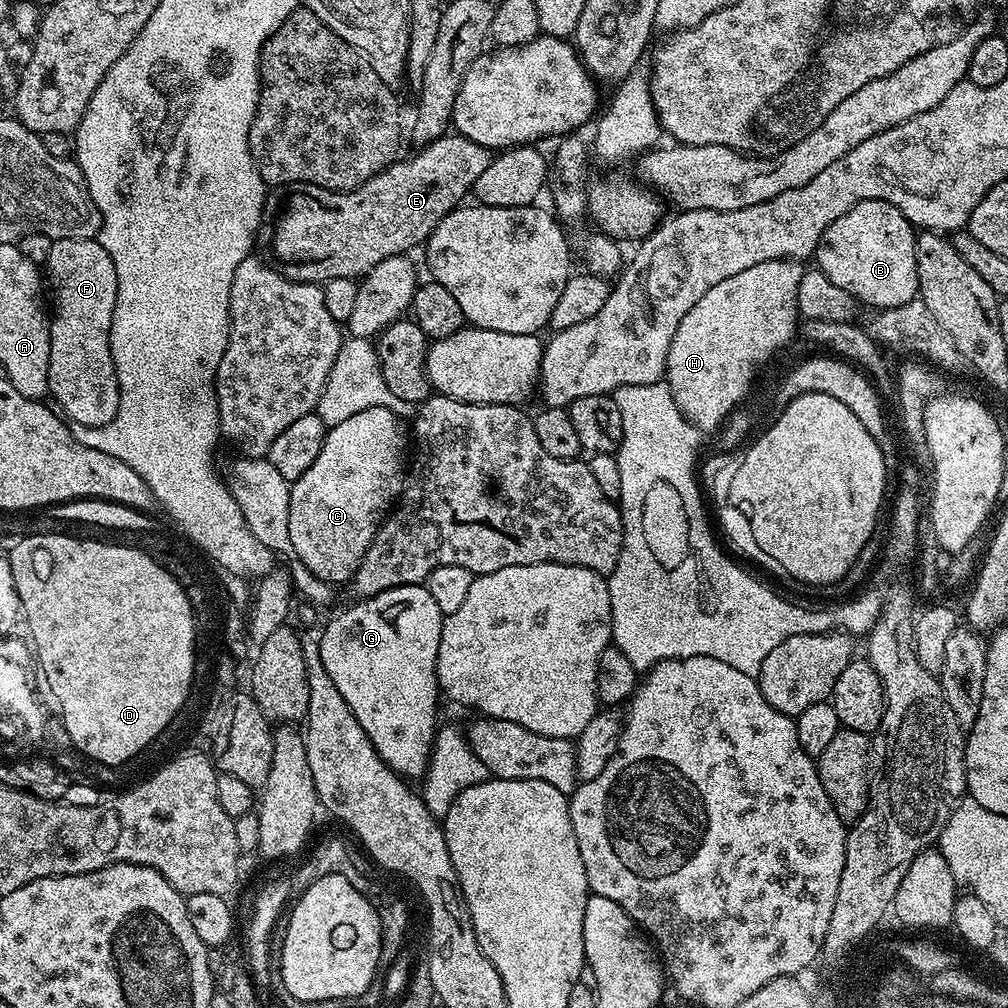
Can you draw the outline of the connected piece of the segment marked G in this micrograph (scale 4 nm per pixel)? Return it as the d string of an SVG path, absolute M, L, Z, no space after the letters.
M407 584L391 588L385 592L380 592L377 596L369 596L361 599L360 604L353 608L348 608L345 612L340 612L324 628L324 633L319 633L318 639L321 648L322 665L326 668L326 673L338 688L338 694L346 700L346 704L353 711L354 718L358 720L362 730L369 736L374 750L391 768L405 778L423 777L425 770L428 769L428 759L432 753L432 743L436 737L438 721L436 721L436 696L438 697L438 685L436 682L436 659L438 658L438 642L442 638L442 626L444 625L444 615L438 610L438 602L430 598L427 587L424 584Z

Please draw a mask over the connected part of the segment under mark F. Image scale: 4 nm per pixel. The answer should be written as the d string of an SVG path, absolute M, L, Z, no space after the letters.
M58 239L53 241L50 258L47 259L44 265L44 272L49 291L50 288L52 290L52 298L50 294L50 300L51 303L52 300L54 302L54 310L52 306L50 316L50 358L47 376L49 395L58 402L59 405L57 407L71 423L85 428L97 428L98 426L108 425L113 420L115 414L117 414L118 406L120 405L120 387L117 384L117 374L114 370L113 355L110 354L109 346L110 323L113 321L114 306L117 302L117 270L114 269L113 259L110 258L110 254L106 253L105 248L97 239Z

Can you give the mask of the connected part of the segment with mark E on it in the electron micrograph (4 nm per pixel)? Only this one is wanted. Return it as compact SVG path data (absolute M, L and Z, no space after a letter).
M445 134L430 141L430 143L423 145L413 156L408 156L397 159L395 162L388 165L378 174L374 174L374 178L370 178L362 186L358 186L349 192L335 192L329 188L322 186L314 186L313 184L294 184L291 186L284 186L279 189L280 192L276 196L276 212L280 217L277 220L269 219L267 222L261 223L258 233L259 243L272 244L272 252L276 255L274 259L274 267L277 272L282 273L286 278L297 280L298 282L306 282L307 284L320 284L330 278L350 278L356 280L357 278L364 277L368 271L374 269L378 262L383 259L390 258L391 256L403 256L411 253L411 248L427 245L430 234L438 226L438 222L442 222L442 218L446 214L450 214L461 203L460 200L465 195L466 197L471 193L474 182L478 182L482 170L486 170L486 166L490 166L492 157L494 155L493 149L483 148L478 146L478 142L470 142L470 138L461 136L459 134Z

